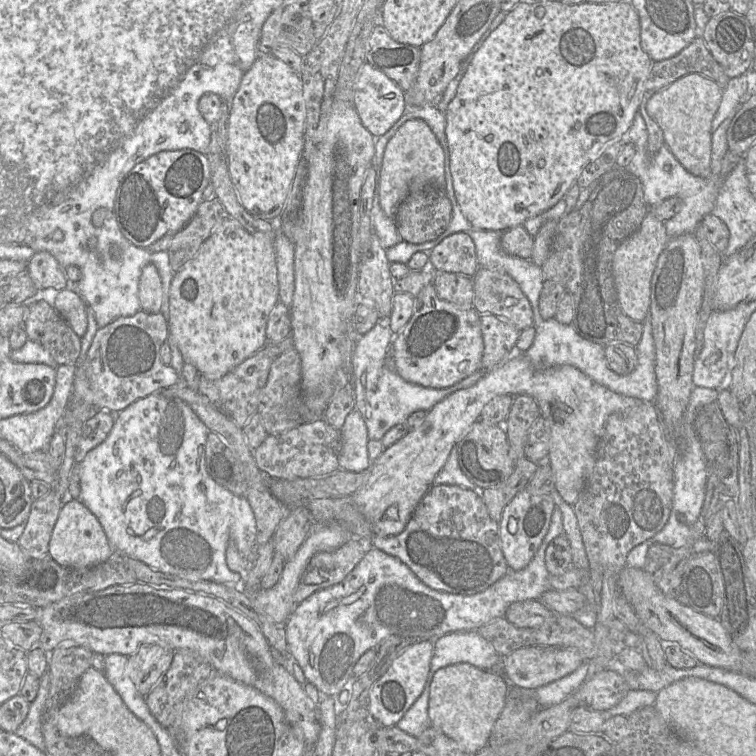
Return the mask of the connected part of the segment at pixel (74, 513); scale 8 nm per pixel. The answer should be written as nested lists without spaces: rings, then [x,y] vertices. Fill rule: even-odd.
[[[77,499],[63,502],[52,531],[48,555],[59,565],[72,569],[88,569],[105,562],[114,550],[97,517]]]

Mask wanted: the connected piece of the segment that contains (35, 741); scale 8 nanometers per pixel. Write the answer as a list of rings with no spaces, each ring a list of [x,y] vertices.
[[[46,670],[40,677],[37,696],[30,702],[26,718],[14,732],[17,736],[23,738],[43,752],[45,751],[45,744],[41,729],[41,721],[44,704],[49,692],[49,684],[50,676]]]

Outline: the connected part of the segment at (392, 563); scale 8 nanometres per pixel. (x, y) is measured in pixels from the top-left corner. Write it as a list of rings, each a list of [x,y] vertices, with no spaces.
[[[540,545],[524,569],[509,570],[492,586],[474,595],[451,594],[431,589],[398,558],[373,547],[341,583],[317,591],[295,606],[285,622],[289,656],[297,661],[307,681],[314,684],[320,692],[329,696],[338,695],[353,676],[353,668],[359,658],[369,649],[377,648],[389,637],[399,636],[416,643],[435,641],[453,632],[477,631],[490,620],[504,617],[512,603],[539,600],[544,592],[550,590],[550,573],[545,565],[546,547]]]

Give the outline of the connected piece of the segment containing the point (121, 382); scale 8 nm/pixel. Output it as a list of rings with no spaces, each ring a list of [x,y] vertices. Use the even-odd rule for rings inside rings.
[[[143,310],[99,328],[86,356],[92,406],[119,413],[138,399],[179,384],[181,375],[170,364],[164,364],[160,356],[160,348],[168,336],[169,326],[164,316]]]

